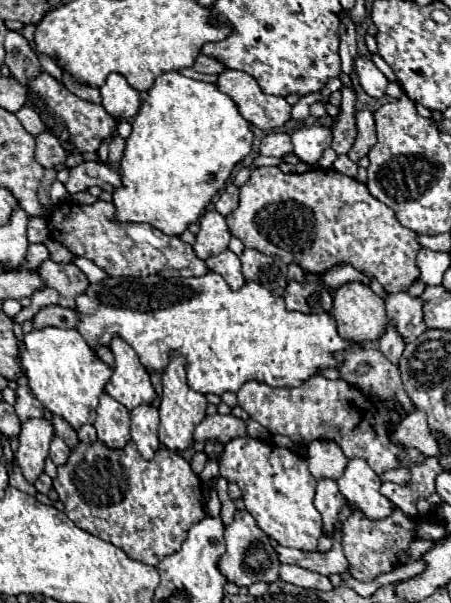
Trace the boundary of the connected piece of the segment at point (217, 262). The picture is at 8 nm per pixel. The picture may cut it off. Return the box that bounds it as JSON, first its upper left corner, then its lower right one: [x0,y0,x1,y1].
[205,249,245,291]

